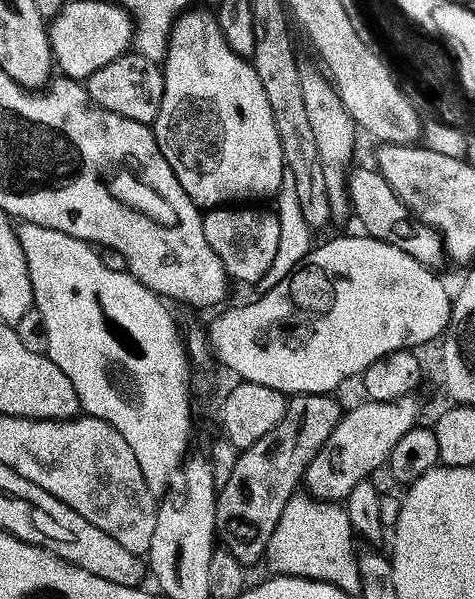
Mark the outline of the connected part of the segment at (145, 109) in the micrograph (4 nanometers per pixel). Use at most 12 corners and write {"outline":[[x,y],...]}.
{"outline":[[128,50],[85,81],[113,114],[154,125],[163,69]]}

